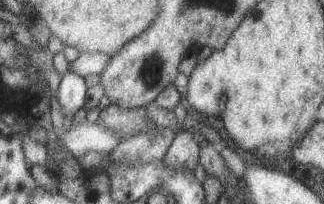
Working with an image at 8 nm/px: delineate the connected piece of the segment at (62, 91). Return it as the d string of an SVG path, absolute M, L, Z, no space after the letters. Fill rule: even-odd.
M71 72L61 75L55 96L59 104L58 109L63 117L71 117L83 107L86 90L87 86L82 76L71 74Z

